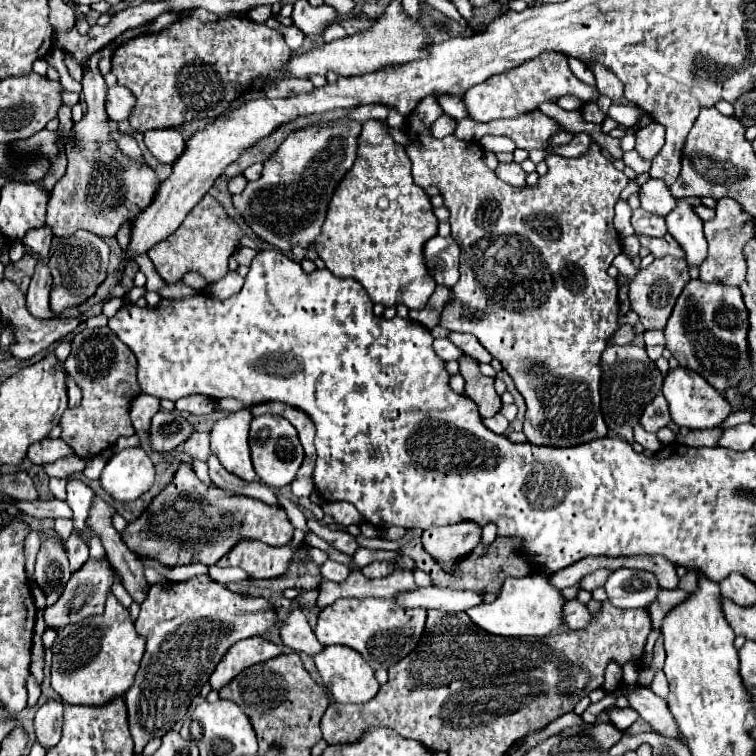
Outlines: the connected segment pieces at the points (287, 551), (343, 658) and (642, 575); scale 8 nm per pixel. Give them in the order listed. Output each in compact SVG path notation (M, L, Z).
M257 540L237 542L229 554L225 554L217 566L239 566L253 578L273 578L285 572L287 564L295 558L301 544L291 540L281 548L265 546Z
M327 646L323 652L315 654L313 658L315 658L315 666L317 666L317 672L319 672L323 684L327 686L327 690L331 692L331 696L337 702L343 702L343 704L367 702L367 700L371 700L377 694L379 682L375 680L371 666L353 648L347 648L347 646Z
M615 570L605 582L609 602L617 608L647 608L655 602L661 586L649 570Z

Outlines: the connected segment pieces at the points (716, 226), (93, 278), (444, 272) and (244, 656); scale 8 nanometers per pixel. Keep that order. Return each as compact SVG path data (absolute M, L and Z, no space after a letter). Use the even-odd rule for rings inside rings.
M719 198L715 206L717 216L709 222L705 222L705 238L709 242L709 256L699 268L699 278L703 282L719 282L719 284L729 284L729 286L739 286L745 280L747 274L747 262L743 248L747 242L755 238L755 218L751 214L745 214L733 198Z
M77 230L69 238L53 240L53 250L49 260L49 270L53 276L53 288L51 288L53 312L61 314L65 308L77 306L95 294L97 286L107 276L107 264L109 264L109 246L103 246L103 244L105 244L103 238L85 230Z
M433 236L425 244L425 262L437 284L455 286L459 278L459 244L447 236Z
M247 638L245 642L237 642L237 646L229 648L229 654L225 654L225 658L217 664L209 684L213 690L221 690L221 686L227 686L245 668L271 660L279 654L281 648L265 638Z

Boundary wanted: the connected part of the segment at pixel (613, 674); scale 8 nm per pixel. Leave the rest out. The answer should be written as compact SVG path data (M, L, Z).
M611 661L605 672L603 688L607 691L615 691L622 679L622 668L614 661Z

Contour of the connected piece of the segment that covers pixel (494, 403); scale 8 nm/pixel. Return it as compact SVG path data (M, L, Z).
M463 356L459 362L459 372L465 378L465 394L479 406L483 418L491 418L501 408L501 396L493 388L493 378L483 376L473 358Z

